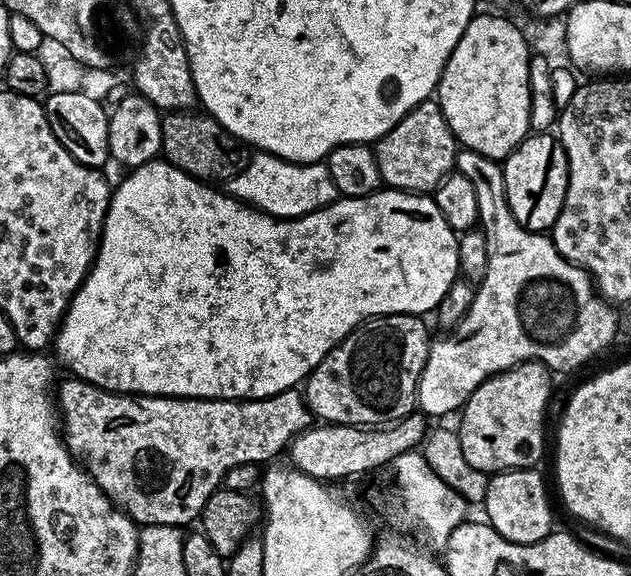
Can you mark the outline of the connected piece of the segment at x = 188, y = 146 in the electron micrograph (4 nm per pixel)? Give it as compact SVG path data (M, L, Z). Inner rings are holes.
M203 111L164 112L160 117L160 125L162 126L160 150L163 159L178 170L190 174L195 180L227 182L242 174L242 170L248 165L250 152L244 141L227 132L214 117Z

